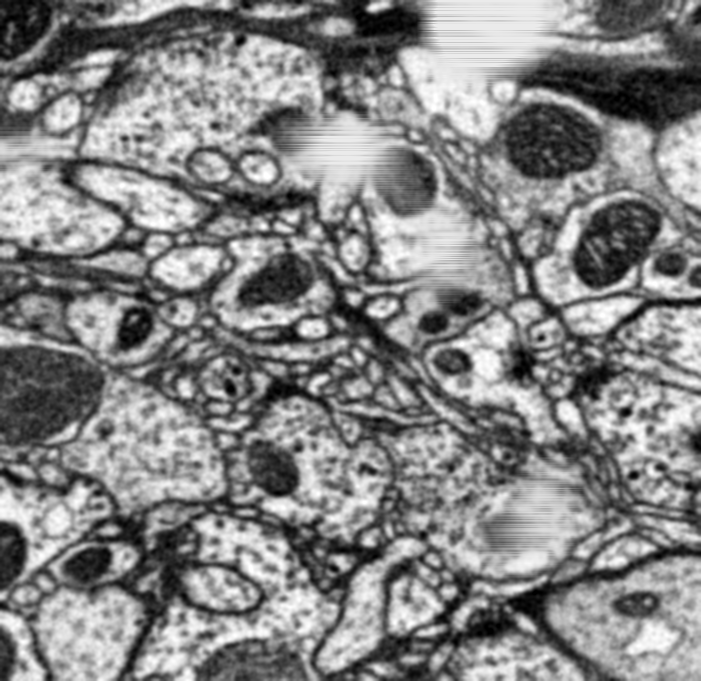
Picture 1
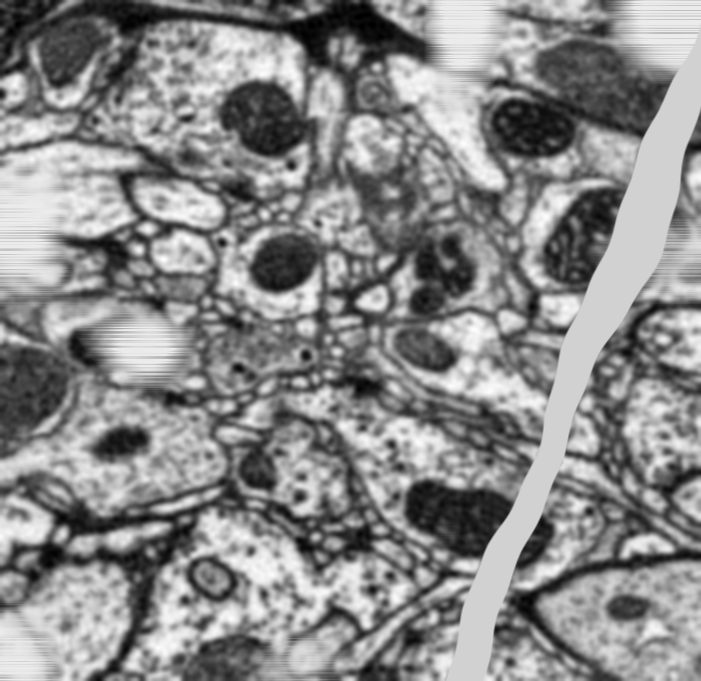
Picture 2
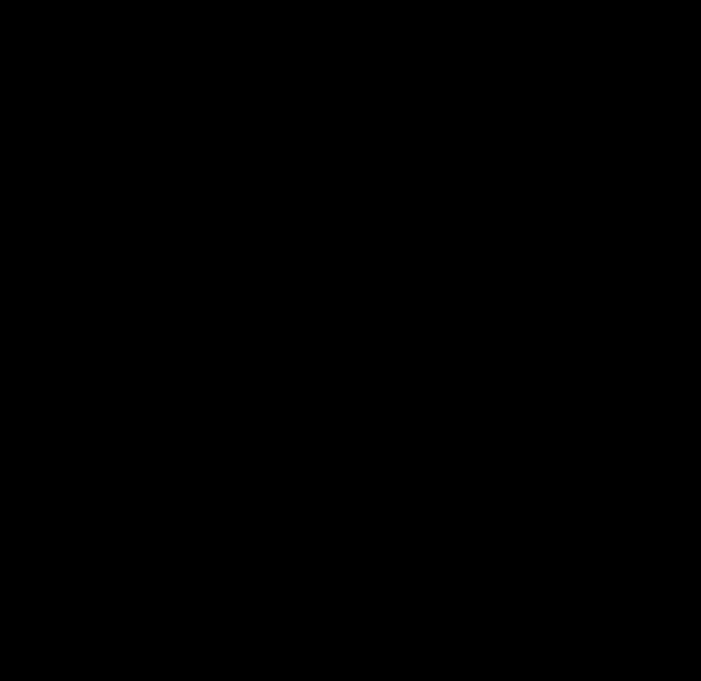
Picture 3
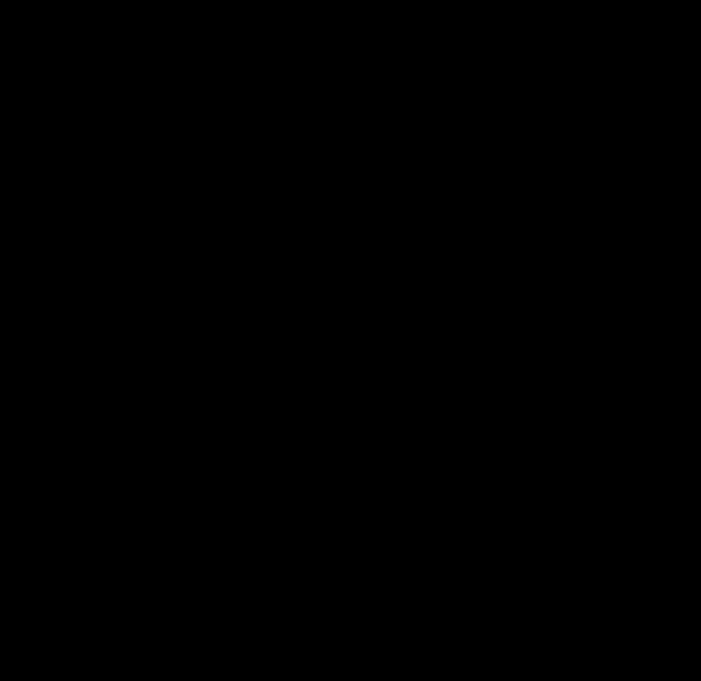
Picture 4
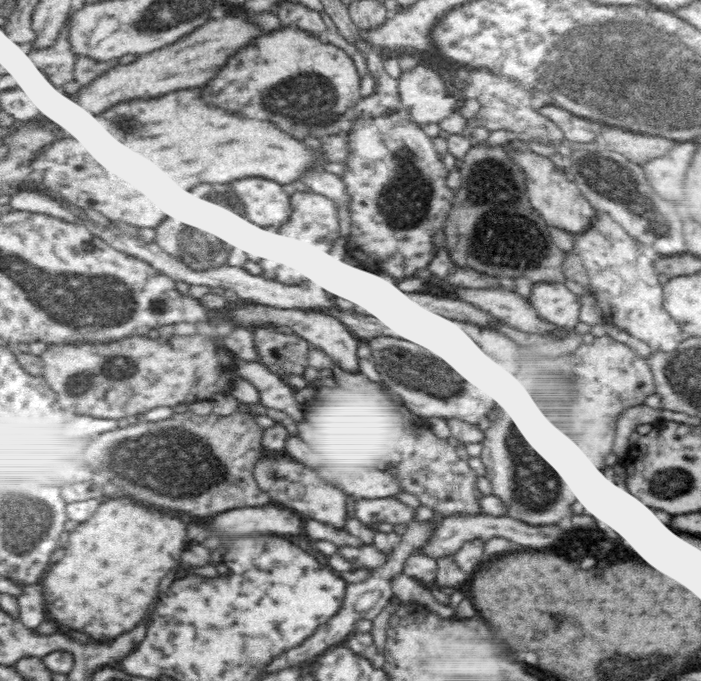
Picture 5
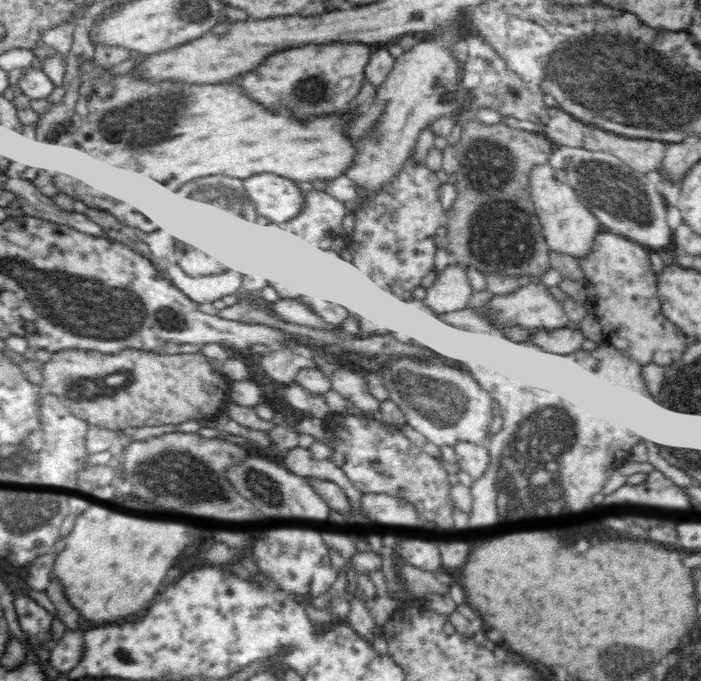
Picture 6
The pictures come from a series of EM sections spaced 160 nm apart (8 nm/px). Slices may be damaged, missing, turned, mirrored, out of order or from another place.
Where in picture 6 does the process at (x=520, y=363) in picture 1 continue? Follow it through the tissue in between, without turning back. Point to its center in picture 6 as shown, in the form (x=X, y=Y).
(x=444, y=402)

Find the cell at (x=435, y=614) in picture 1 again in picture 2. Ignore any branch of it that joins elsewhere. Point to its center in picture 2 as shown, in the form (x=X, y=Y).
(x=220, y=669)

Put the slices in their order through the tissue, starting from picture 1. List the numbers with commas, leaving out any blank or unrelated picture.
1, 2, 5, 6

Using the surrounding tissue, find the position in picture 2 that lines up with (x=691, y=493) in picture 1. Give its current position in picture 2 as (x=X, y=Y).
(x=698, y=495)

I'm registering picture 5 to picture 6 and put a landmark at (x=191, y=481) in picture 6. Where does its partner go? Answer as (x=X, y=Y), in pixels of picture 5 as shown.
(x=188, y=463)

